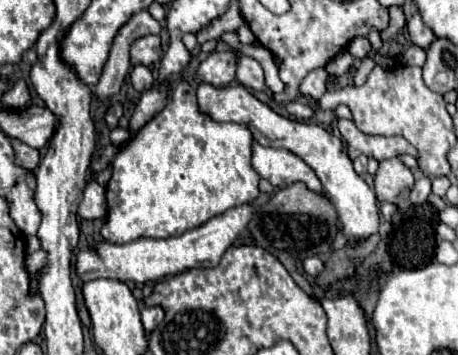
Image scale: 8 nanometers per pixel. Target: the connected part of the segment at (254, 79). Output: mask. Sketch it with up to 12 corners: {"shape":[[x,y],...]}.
{"shape":[[241,55],[237,79],[247,89],[267,91],[257,59]]}

